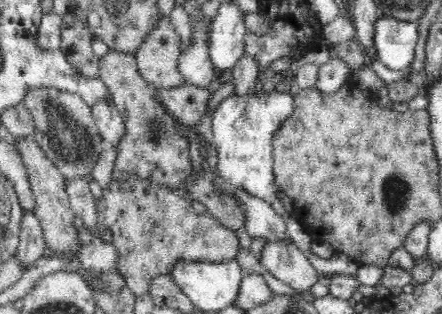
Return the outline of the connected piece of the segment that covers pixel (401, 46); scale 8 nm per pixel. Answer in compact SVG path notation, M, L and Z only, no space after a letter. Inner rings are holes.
M381 17L375 24L374 46L380 63L393 71L405 71L417 47L416 23Z

